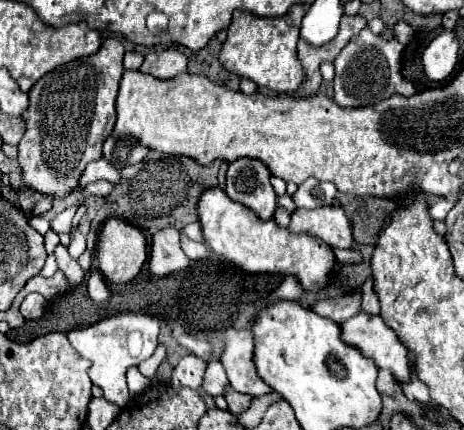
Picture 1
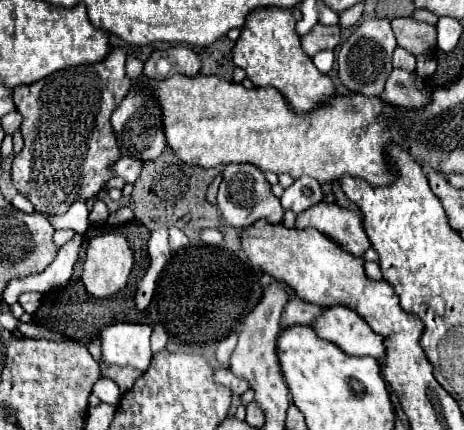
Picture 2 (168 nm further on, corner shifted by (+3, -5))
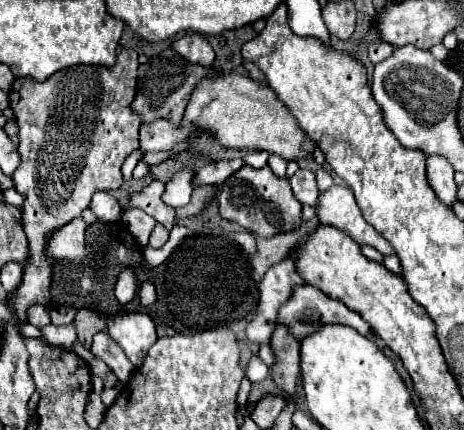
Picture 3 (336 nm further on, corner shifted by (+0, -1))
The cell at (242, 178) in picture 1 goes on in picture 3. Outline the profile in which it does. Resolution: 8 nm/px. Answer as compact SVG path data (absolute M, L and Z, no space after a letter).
M241 166L235 174L231 174L223 184L221 192L217 194L219 202L219 214L225 220L237 222L241 228L245 228L251 234L259 236L275 236L279 232L287 232L301 224L301 204L291 194L289 182L285 178L279 178L273 174L269 166L265 168L251 168Z

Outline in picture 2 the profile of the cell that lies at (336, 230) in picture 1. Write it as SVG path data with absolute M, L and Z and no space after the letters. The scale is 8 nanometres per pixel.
M318 202L310 206L298 216L296 228L316 228L354 256L362 256L372 246L362 228L360 214L338 204Z

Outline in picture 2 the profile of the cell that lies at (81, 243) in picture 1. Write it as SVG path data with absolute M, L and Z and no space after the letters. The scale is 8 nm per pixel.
M74 202L66 214L62 214L62 216L48 216L48 220L50 220L50 224L56 230L72 228L78 234L84 234L88 230L88 226L90 226L88 214L90 214L90 210L88 210L86 202Z

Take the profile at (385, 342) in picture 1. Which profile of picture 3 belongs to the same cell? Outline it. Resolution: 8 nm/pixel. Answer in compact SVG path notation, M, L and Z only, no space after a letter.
M303 284L303 286L295 286L295 294L289 298L289 302L279 310L279 318L277 322L287 322L287 326L291 326L291 332L293 336L299 340L303 338L303 334L311 334L311 330L315 330L315 326L321 326L321 324L345 324L345 326L351 326L355 328L359 334L363 336L371 336L371 328L363 322L363 318L349 310L341 300L335 300L335 298L329 298L327 294L323 294L321 290L315 290L313 286L309 284Z

